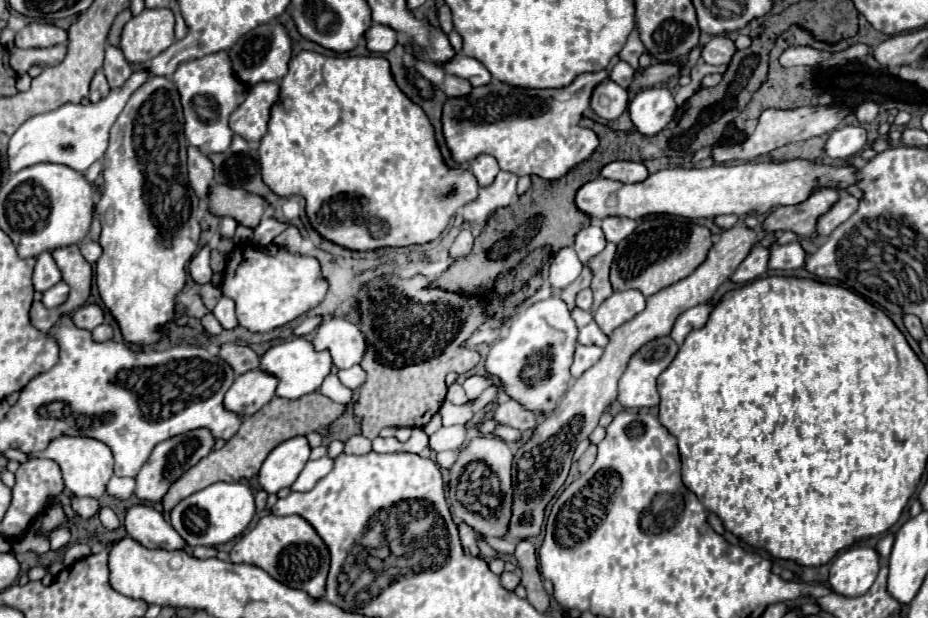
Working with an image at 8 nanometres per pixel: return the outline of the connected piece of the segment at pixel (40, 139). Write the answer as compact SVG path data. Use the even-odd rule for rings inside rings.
M139 68L129 76L129 80L125 80L125 84L121 84L119 88L111 88L111 92L95 104L87 104L87 106L63 104L61 108L55 108L53 112L45 112L45 114L37 114L29 118L17 128L17 132L9 140L9 170L19 172L39 162L53 162L53 164L69 166L77 172L85 172L93 162L103 158L109 144L109 128L117 120L129 96L145 80L149 80L149 70Z

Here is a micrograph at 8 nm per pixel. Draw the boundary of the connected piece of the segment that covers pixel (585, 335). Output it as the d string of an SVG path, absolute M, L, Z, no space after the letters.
M589 322L579 330L579 344L595 344L595 346L605 346L609 338L601 332L601 328L595 322Z

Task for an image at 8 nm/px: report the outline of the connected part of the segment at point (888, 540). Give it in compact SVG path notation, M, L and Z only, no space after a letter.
M885 534L879 544L877 544L877 554L881 558L881 562L887 562L889 560L889 552L891 552L891 546L893 546L893 534Z

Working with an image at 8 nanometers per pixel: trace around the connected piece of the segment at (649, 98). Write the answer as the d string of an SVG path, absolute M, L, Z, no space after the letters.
M645 88L637 92L629 104L631 120L635 128L645 136L661 132L673 118L675 110L677 104L667 88Z

